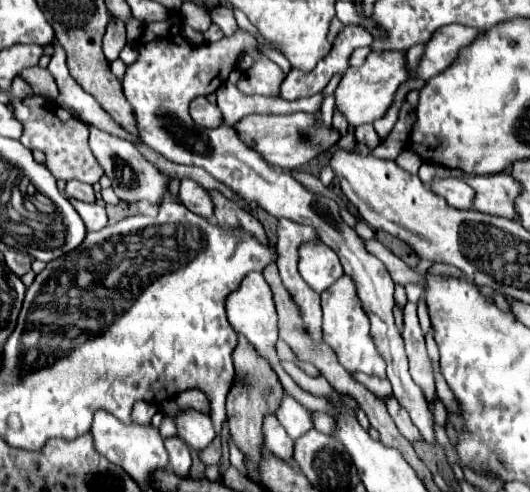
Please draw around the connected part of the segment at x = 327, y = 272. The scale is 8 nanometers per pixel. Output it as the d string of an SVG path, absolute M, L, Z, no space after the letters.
M306 243L300 249L298 269L304 281L318 293L336 283L344 271L338 261L338 255L324 243Z

